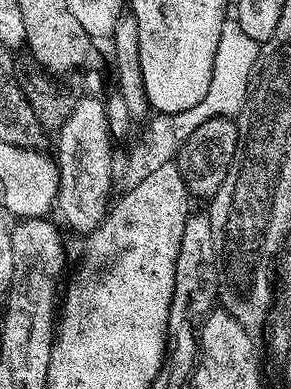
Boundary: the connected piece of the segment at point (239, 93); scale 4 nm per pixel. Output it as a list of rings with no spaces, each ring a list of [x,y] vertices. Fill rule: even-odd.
[[[229,17],[222,25],[217,52],[214,57],[213,74],[210,77],[209,90],[205,97],[190,109],[175,114],[156,114],[152,116],[142,141],[136,143],[129,153],[123,177],[126,188],[136,187],[145,181],[154,171],[161,169],[176,160],[180,145],[186,141],[197,125],[204,124],[213,116],[233,117],[243,108],[243,98],[247,96],[247,80],[251,77],[251,70],[255,64],[257,44],[245,29],[233,17]]]

